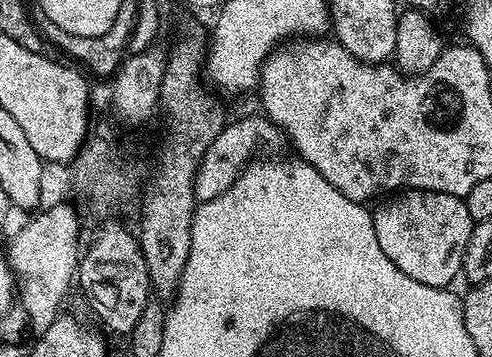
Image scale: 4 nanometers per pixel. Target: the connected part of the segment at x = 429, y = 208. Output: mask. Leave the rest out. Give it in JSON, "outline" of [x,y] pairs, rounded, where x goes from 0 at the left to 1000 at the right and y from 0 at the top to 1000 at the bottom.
{"outline":[[[825,529],[772,569],[756,597],[756,622],[776,714],[785,714],[809,759],[825,759],[833,782],[866,793],[866,804],[917,801],[917,787],[933,779],[943,751],[947,681],[955,681],[963,627],[943,555],[864,529]]]}

